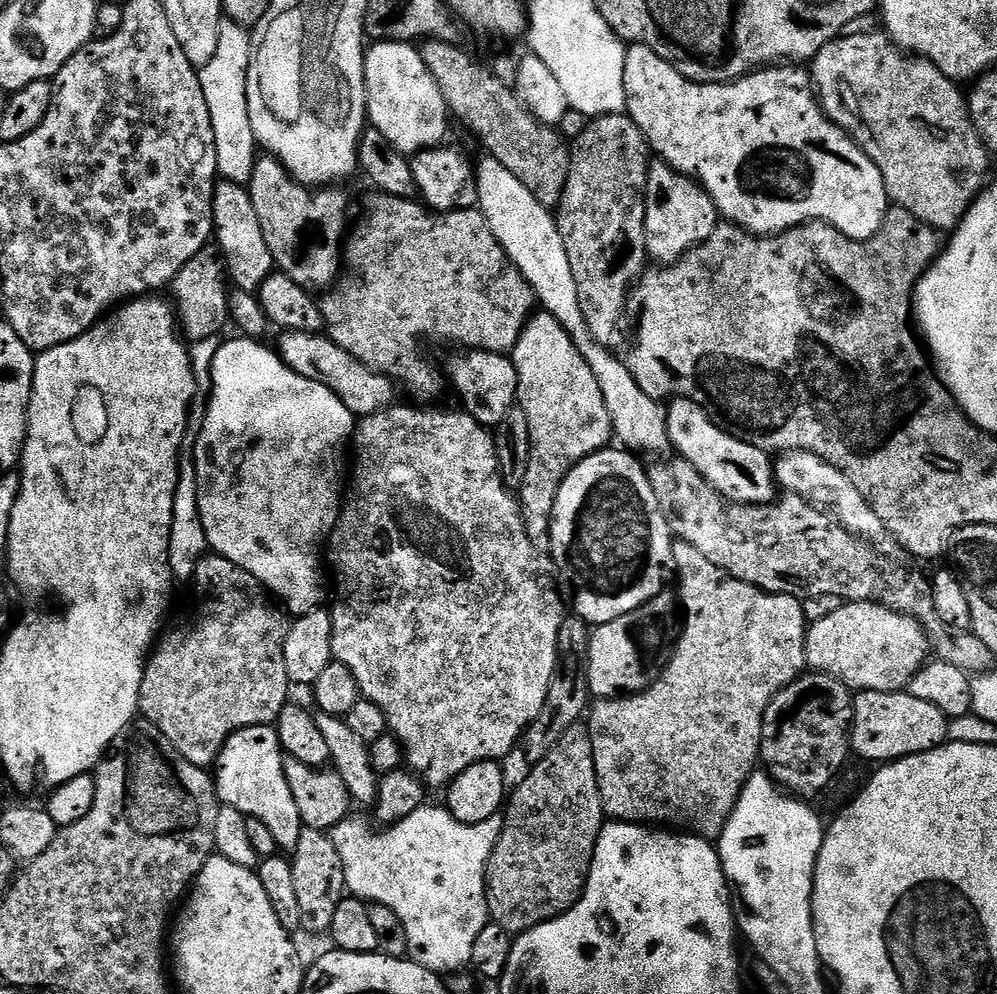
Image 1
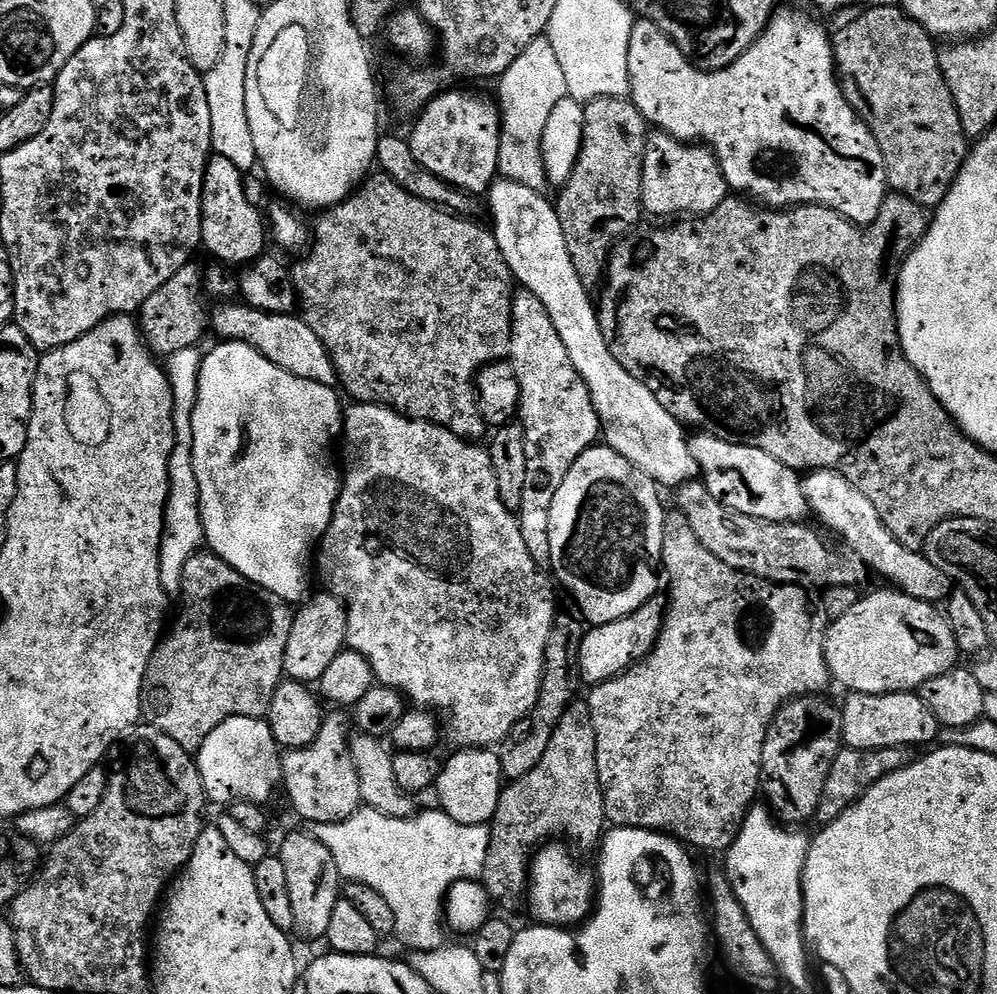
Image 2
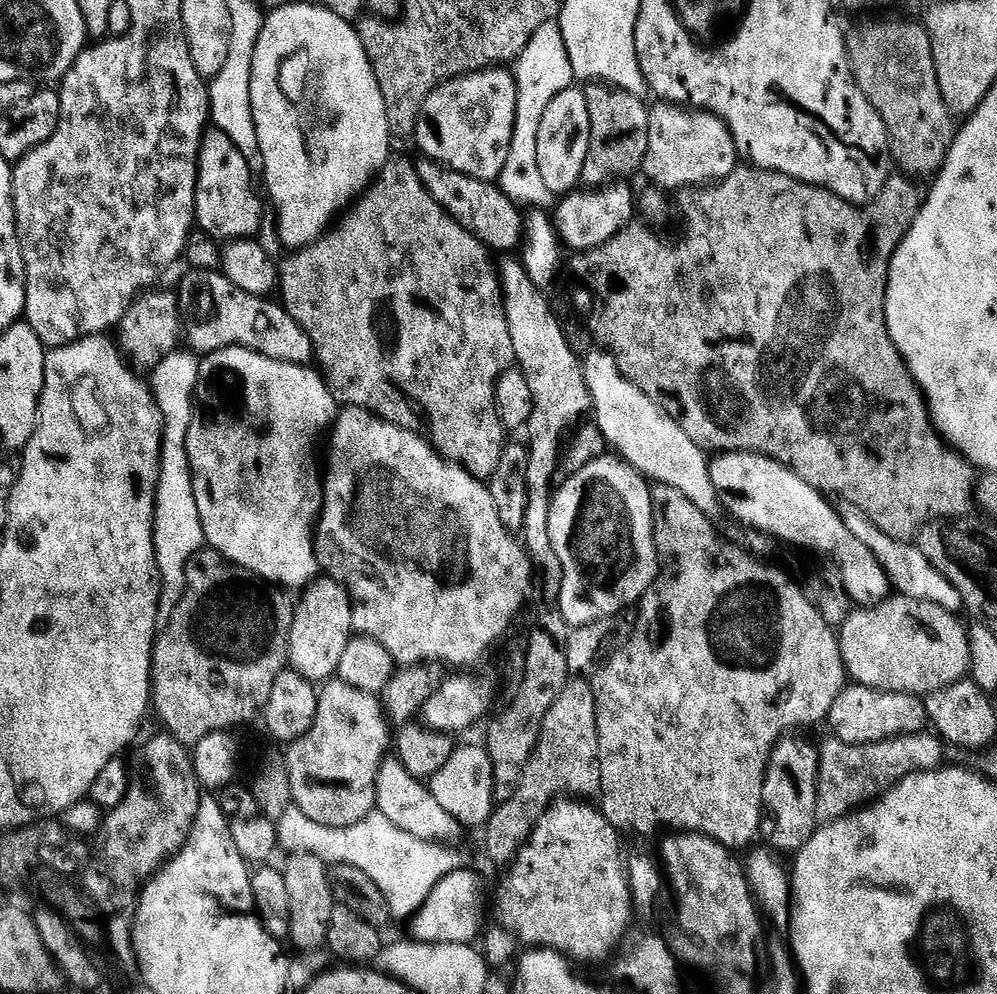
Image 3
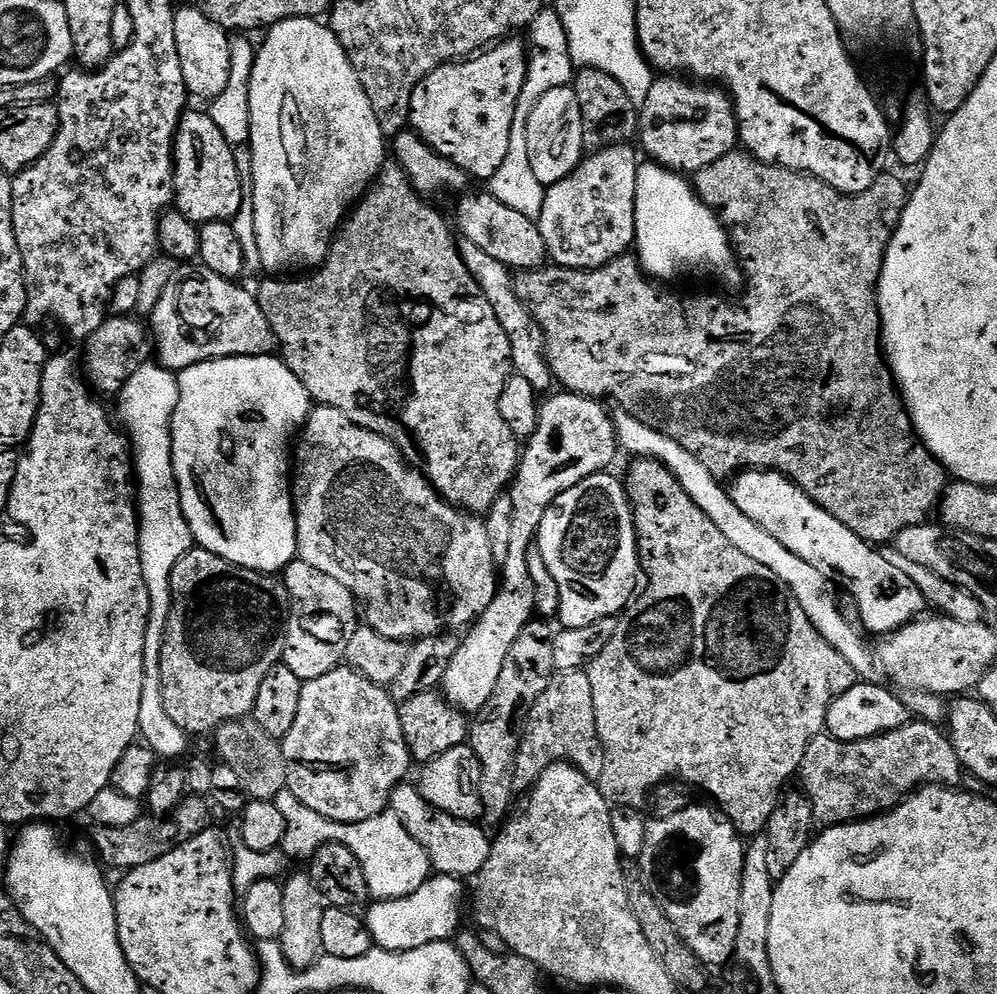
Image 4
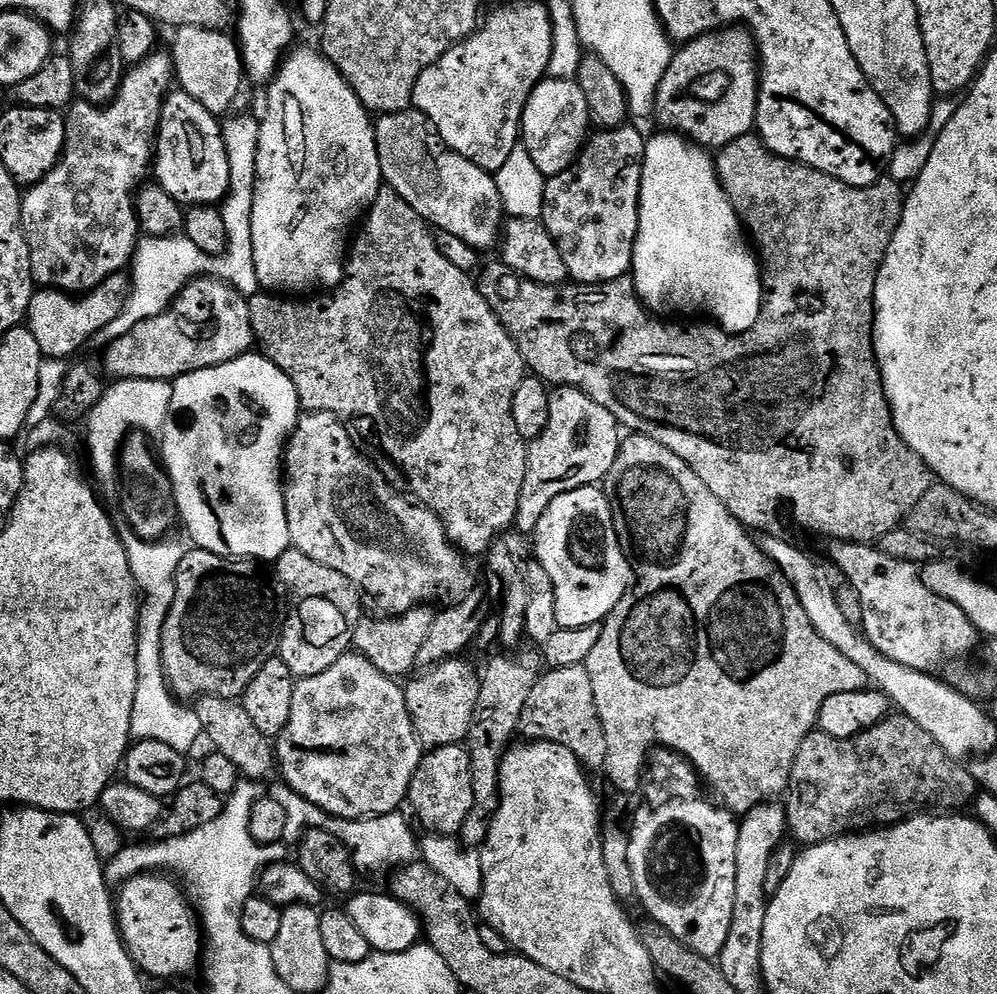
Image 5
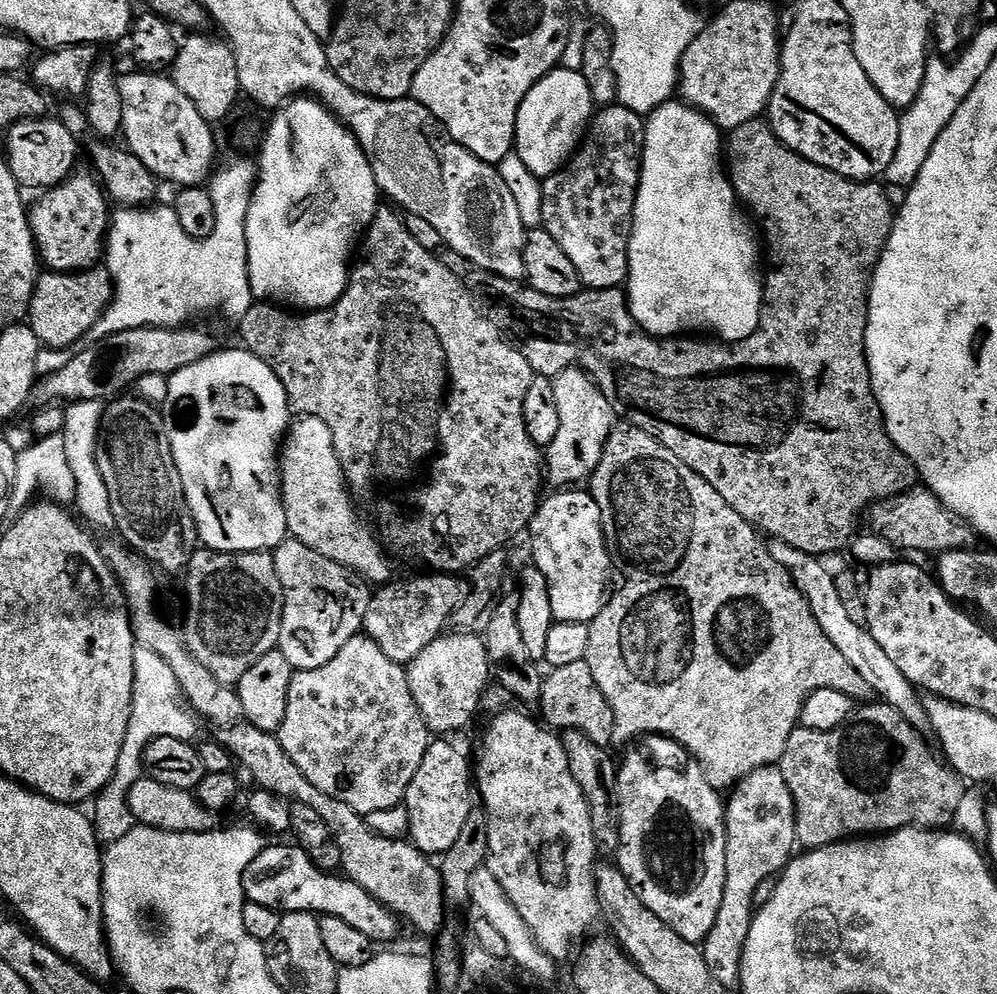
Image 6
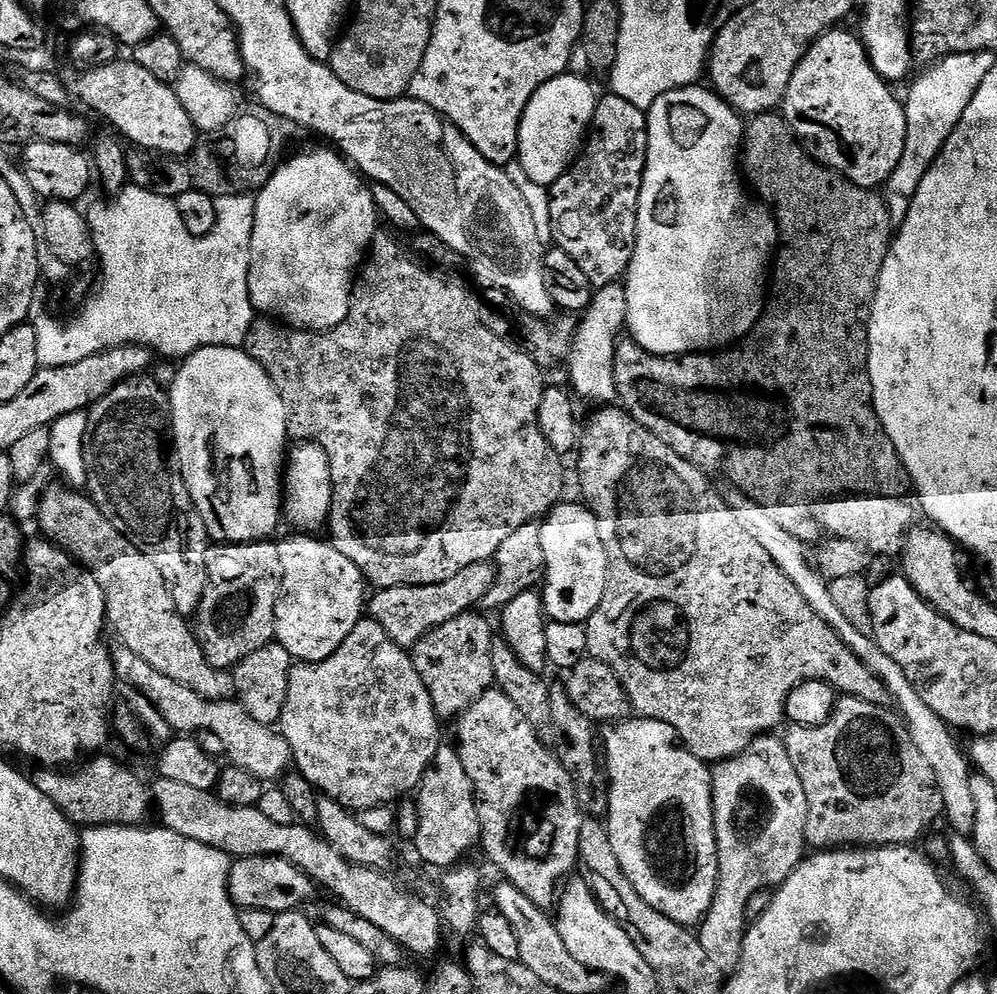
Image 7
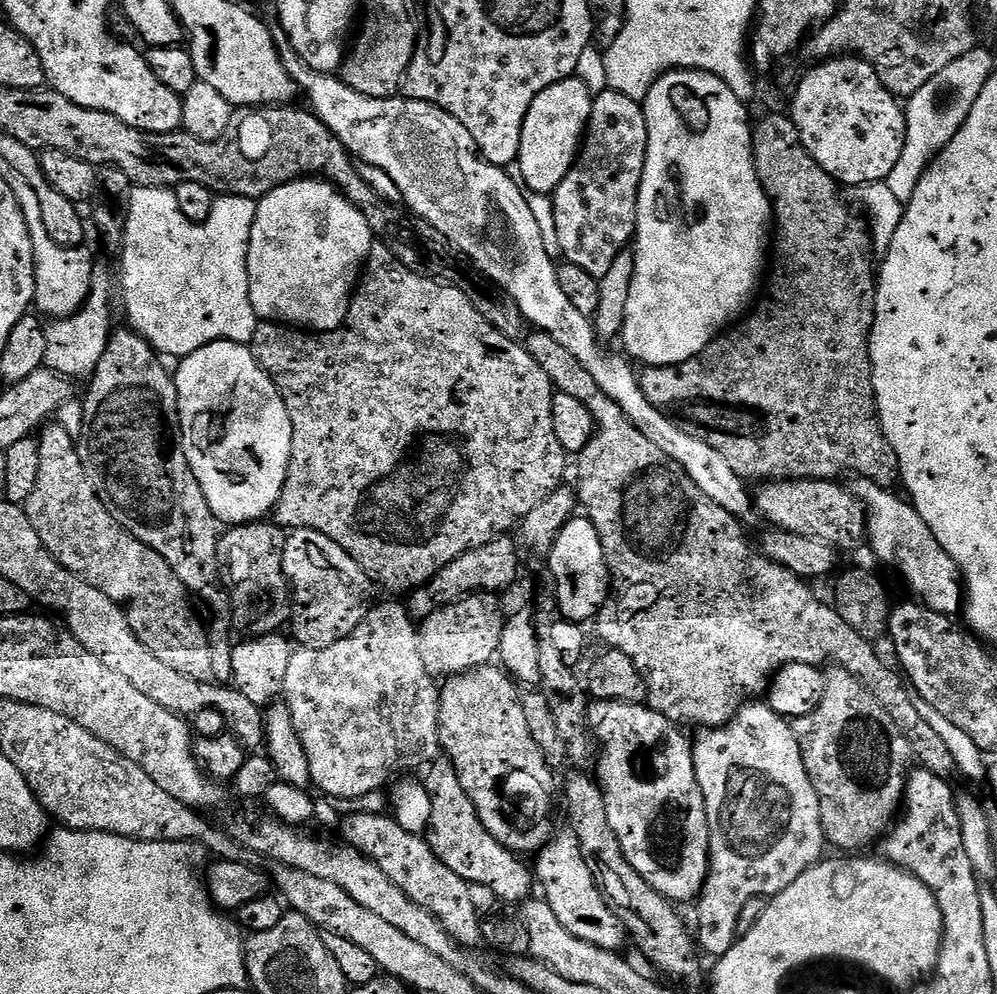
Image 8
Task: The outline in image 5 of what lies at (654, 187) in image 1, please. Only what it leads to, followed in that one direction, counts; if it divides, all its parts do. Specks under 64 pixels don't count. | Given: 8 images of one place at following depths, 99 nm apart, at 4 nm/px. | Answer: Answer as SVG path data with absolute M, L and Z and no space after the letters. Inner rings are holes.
M729 26L721 28L719 32L707 32L705 36L699 36L696 40L689 40L683 46L677 47L672 53L670 66L666 66L666 74L662 74L662 82L658 86L654 120L657 120L664 130L671 130L689 140L693 144L699 144L705 150L719 150L725 148L734 138L742 138L749 135L756 126L756 111L758 110L758 94L760 93L760 62L756 50L756 39L752 33L743 26Z

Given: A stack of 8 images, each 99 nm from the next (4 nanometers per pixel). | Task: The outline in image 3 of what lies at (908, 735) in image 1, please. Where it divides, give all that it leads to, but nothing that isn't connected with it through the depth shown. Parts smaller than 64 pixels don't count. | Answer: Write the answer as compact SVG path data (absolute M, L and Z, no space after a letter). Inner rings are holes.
M852 682L844 687L842 694L834 702L826 721L827 727L832 727L831 735L835 739L847 744L877 744L883 740L889 740L895 736L905 736L915 732L923 732L929 727L928 715L923 699L919 696L902 694L901 692L879 692L873 688L867 688L861 684Z

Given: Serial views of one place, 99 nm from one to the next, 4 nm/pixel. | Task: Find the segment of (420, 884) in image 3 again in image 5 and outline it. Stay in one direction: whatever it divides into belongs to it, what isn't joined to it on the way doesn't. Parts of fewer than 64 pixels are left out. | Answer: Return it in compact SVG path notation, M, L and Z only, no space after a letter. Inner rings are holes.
M277 782L270 788L270 795L274 798L274 802L282 805L282 811L286 814L285 841L299 842L304 833L312 828L326 830L354 850L354 863L361 873L380 872L388 867L395 870L417 859L418 836L412 833L407 818L400 816L399 811L385 816L370 816L366 820L338 820L335 816L323 812L318 806L314 806L306 798L302 798L289 784Z

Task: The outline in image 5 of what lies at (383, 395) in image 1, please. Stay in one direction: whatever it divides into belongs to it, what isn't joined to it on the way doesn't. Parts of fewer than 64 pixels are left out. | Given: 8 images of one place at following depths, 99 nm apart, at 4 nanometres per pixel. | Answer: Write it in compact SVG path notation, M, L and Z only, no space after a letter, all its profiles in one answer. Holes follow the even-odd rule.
M202 276L199 280L192 280L187 286L180 291L171 308L168 311L158 314L154 318L146 318L146 322L138 322L138 326L134 326L134 330L130 330L126 334L122 334L122 338L118 338L113 344L108 345L103 349L104 368L102 364L102 372L105 377L117 380L166 380L174 382L180 376L190 374L194 370L206 370L214 366L222 366L231 360L237 360L240 356L247 356L253 351L254 345L257 343L256 335L254 334L254 326L250 322L250 306L248 300L240 292L236 292L225 284L223 280L215 279L211 276Z

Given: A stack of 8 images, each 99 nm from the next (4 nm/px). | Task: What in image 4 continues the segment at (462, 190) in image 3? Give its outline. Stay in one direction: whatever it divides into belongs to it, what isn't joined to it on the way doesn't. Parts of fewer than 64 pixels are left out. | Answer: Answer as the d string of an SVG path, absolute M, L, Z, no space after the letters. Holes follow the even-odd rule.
M484 190L477 196L467 196L456 208L456 224L454 220L455 231L463 239L474 242L474 246L486 250L490 258L502 262L510 270L545 267L548 251L537 221L526 218L526 214L518 214L518 210L510 210L510 206L502 206L491 191Z

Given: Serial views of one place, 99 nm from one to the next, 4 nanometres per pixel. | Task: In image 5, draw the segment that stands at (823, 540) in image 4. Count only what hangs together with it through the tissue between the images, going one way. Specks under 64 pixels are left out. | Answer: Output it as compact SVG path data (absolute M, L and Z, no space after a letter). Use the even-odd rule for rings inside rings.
M836 542L831 547L832 560L840 567L843 579L860 595L862 631L886 658L919 672L936 674L940 656L968 656L976 643L981 643L980 633L954 602L926 590L917 565L886 558L879 547L870 544Z

